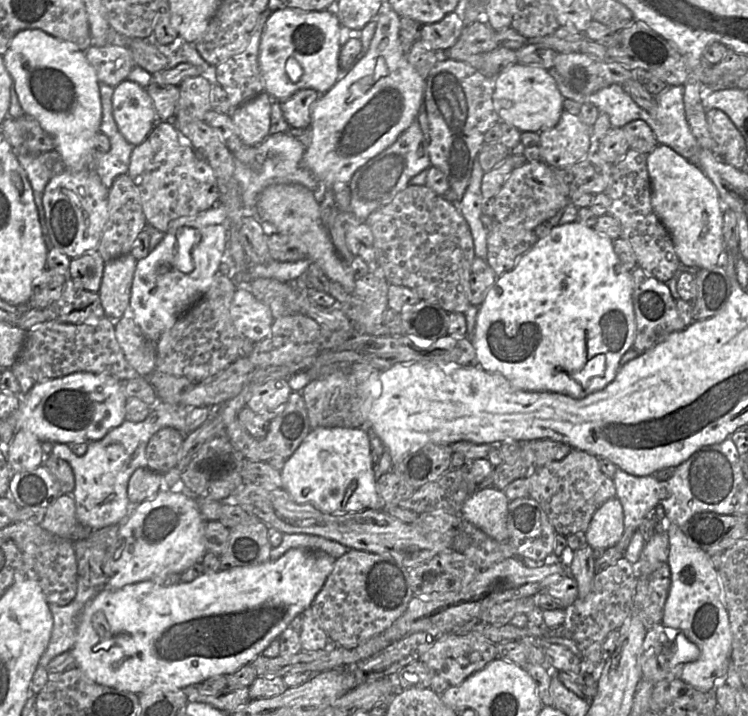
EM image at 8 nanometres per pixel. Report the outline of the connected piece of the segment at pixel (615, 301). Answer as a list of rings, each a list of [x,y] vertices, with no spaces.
[[[578,221],[559,224],[526,252],[515,267],[498,276],[479,306],[471,336],[478,367],[500,374],[525,391],[555,392],[581,399],[614,380],[622,356],[635,339],[633,279],[620,262],[613,240]]]

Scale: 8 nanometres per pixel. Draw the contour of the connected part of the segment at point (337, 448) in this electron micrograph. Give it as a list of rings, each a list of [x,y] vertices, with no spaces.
[[[366,428],[312,429],[280,470],[283,489],[296,503],[310,504],[322,513],[383,510],[383,502],[377,492],[371,449]]]

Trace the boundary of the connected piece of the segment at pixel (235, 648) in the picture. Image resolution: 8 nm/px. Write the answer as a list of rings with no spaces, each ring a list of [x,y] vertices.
[[[292,548],[277,560],[268,560],[265,563],[249,566],[235,567],[228,570],[219,570],[214,573],[203,573],[191,582],[179,582],[173,585],[161,585],[154,581],[143,581],[127,585],[120,589],[103,587],[100,592],[84,607],[77,625],[75,643],[71,654],[77,666],[92,681],[119,690],[133,692],[135,694],[151,693],[157,690],[178,691],[189,685],[198,684],[210,677],[234,673],[243,666],[250,664],[258,655],[261,655],[273,640],[279,639],[282,632],[290,626],[291,621],[307,608],[318,592],[323,587],[327,577],[333,570],[335,558],[323,553]]]

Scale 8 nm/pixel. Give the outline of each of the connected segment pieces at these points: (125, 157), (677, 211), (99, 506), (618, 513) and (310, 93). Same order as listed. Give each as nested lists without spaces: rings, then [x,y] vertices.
[[[99,83],[102,106],[102,120],[100,131],[110,140],[110,149],[107,152],[95,152],[93,169],[100,176],[103,184],[109,189],[119,175],[128,173],[133,146],[119,131],[113,116],[112,97],[114,87]]]
[[[662,144],[647,154],[647,169],[653,211],[670,234],[679,261],[688,267],[715,266],[724,250],[725,207],[713,182],[699,166]]]
[[[158,401],[145,420],[132,422],[126,419],[102,439],[89,442],[87,452],[83,456],[74,454],[68,444],[53,443],[52,454],[68,462],[73,470],[75,487],[72,496],[75,500],[78,523],[95,530],[124,522],[131,511],[127,495],[128,482],[136,469],[147,467],[146,448],[151,437],[166,427],[177,429],[183,435],[187,435],[185,418],[189,408],[197,407]]]
[[[614,496],[594,513],[585,532],[586,542],[592,549],[615,546],[624,533],[624,512],[620,500]]]
[[[313,89],[297,91],[289,99],[280,102],[283,116],[291,128],[307,128],[311,124],[312,105],[321,94]]]

